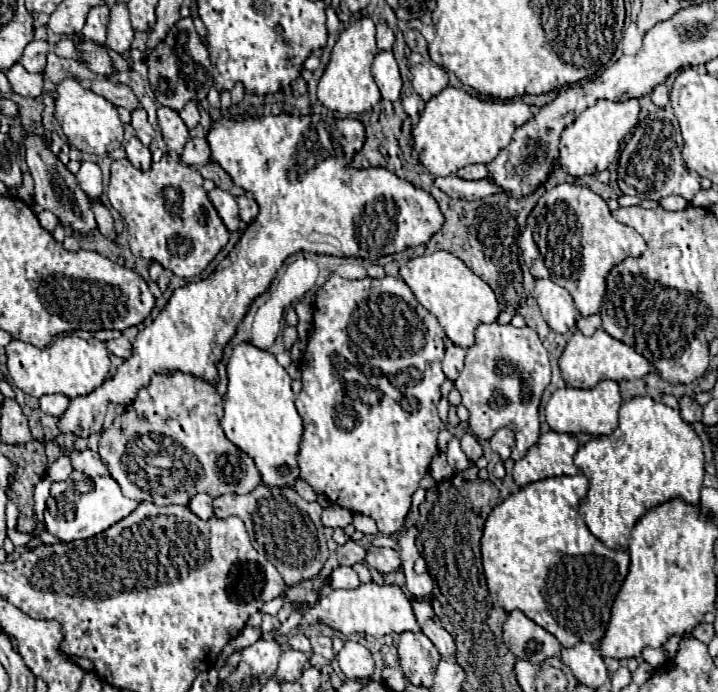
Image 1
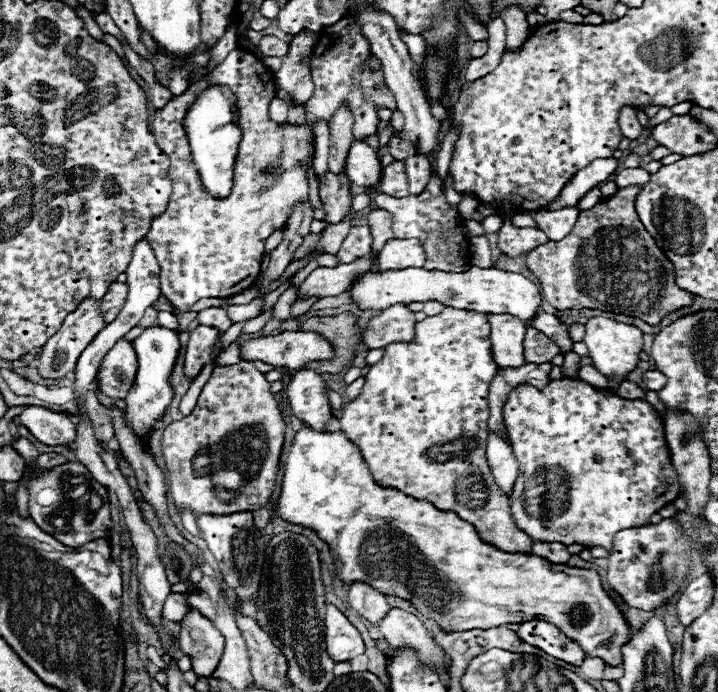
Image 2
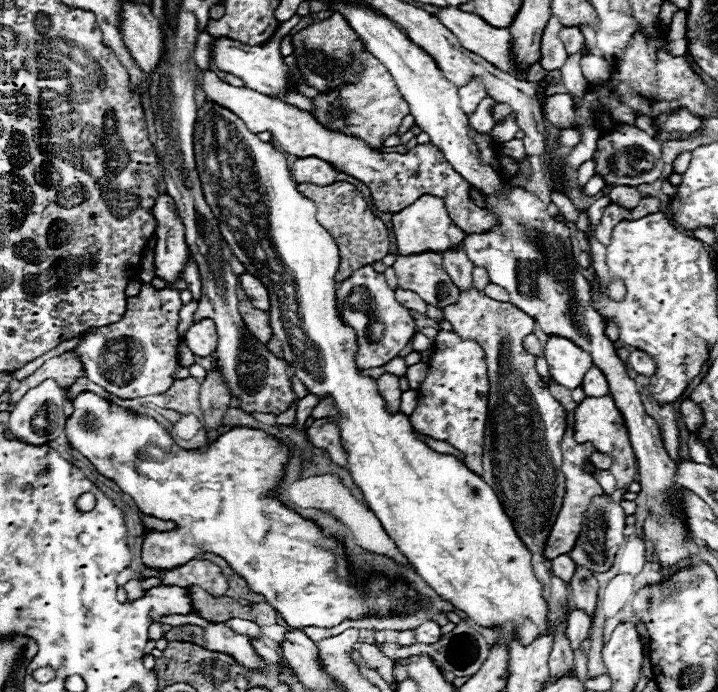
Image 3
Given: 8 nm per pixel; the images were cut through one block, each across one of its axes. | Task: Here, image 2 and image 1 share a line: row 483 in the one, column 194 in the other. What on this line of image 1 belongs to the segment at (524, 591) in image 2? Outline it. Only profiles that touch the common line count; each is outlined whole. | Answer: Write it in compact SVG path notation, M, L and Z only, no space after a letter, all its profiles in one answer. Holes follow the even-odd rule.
M286 112L276 116L260 116L260 118L222 116L220 120L212 122L206 140L212 150L212 160L218 162L232 176L236 186L244 188L256 198L260 206L260 214L244 230L234 250L222 260L222 264L214 274L210 274L210 278L174 290L172 298L156 316L156 320L138 332L134 340L132 356L124 360L116 376L106 380L94 392L70 400L68 410L58 422L60 434L74 434L76 438L88 438L90 434L100 432L108 404L111 402L130 404L136 392L150 382L150 376L154 372L182 370L186 374L194 374L198 378L214 382L216 362L222 358L224 346L236 334L236 326L248 312L248 306L254 302L256 296L264 294L270 288L270 282L274 280L278 268L284 264L284 260L290 254L300 250L314 254L360 256L364 260L378 260L380 256L426 244L444 226L444 214L438 202L426 190L416 188L414 184L388 172L386 168L358 170L350 166L354 154L360 152L366 142L366 128L356 118L334 118L334 116L322 118L318 114L290 116ZM324 162L340 162L340 174L336 170L332 174L332 166L330 164L326 166ZM326 172L328 172L328 180L326 180ZM380 200L382 200L382 214L376 212Z

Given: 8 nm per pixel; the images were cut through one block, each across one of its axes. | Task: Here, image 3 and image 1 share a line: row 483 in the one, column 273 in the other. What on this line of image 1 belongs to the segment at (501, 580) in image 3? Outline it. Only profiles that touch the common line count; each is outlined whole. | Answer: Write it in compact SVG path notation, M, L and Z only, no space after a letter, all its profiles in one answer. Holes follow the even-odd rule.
M240 342L234 346L226 372L228 390L224 396L224 416L220 420L226 438L254 458L264 484L294 486L294 480L300 474L296 466L296 452L304 428L294 406L296 396L290 388L292 378L276 362L272 352L256 348L252 342Z

